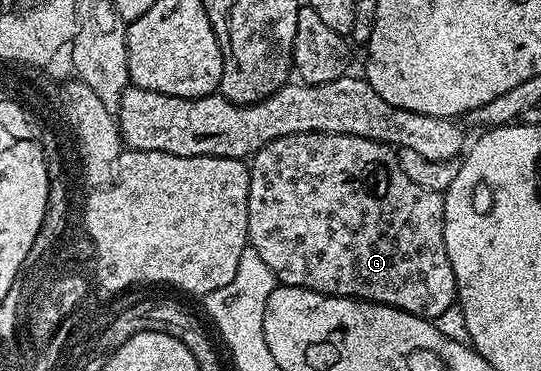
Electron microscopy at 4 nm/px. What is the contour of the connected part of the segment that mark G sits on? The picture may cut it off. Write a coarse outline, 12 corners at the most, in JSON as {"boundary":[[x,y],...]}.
{"boundary":[[380,141],[250,158],[248,239],[281,285],[435,319],[444,198]]}

